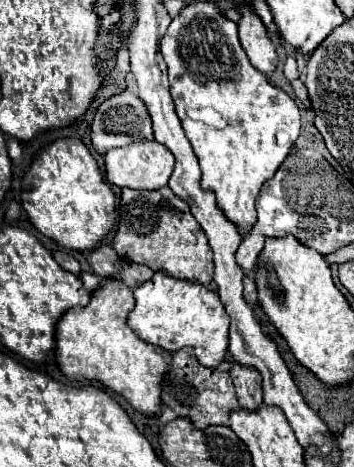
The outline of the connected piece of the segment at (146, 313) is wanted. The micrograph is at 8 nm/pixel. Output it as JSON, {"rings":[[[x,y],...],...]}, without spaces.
{"rings":[[[158,270],[150,280],[134,290],[136,306],[128,314],[130,328],[140,334],[142,340],[152,342],[168,352],[176,352],[184,346],[192,346],[202,366],[214,368],[228,352],[228,326],[230,318],[224,312],[224,304],[218,294],[200,286],[198,282],[178,280]]]}

